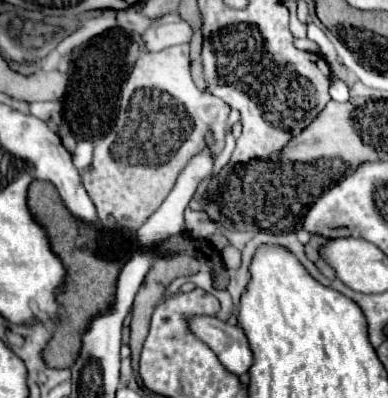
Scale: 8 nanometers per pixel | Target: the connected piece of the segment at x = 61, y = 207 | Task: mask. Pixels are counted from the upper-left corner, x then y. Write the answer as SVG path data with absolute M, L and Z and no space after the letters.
M34 181L28 191L28 205L36 221L48 231L54 253L64 261L68 277L64 291L58 301L66 309L66 317L58 323L54 337L44 349L44 361L50 367L64 369L72 367L76 361L76 351L80 351L80 335L88 331L88 323L112 307L112 295L116 295L116 275L120 267L128 261L128 255L138 249L134 233L124 229L106 229L102 225L92 225L76 219L60 199L56 187L48 181Z

